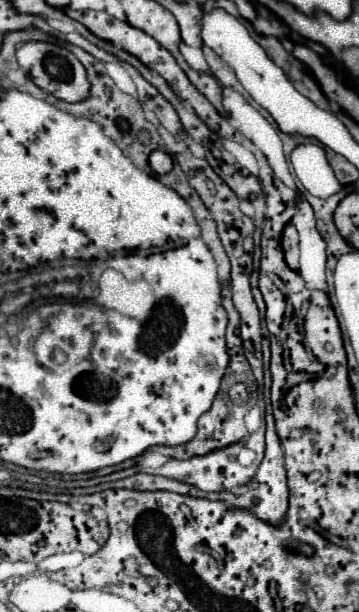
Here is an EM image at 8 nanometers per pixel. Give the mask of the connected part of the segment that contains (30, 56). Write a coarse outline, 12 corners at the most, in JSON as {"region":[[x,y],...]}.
{"region":[[25,42],[21,70],[45,92],[87,98],[83,64],[59,44]]}

